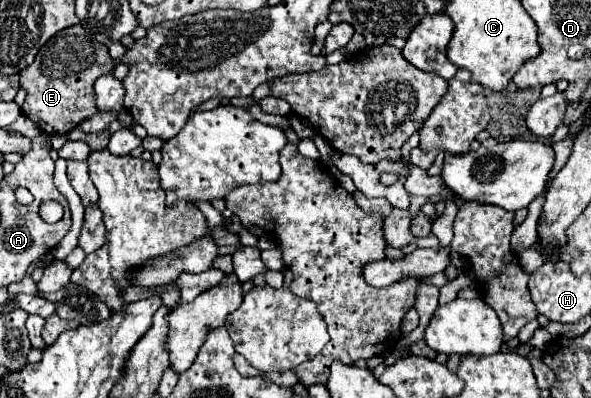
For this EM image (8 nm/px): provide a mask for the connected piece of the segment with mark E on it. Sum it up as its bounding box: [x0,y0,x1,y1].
[19,25,115,137]

